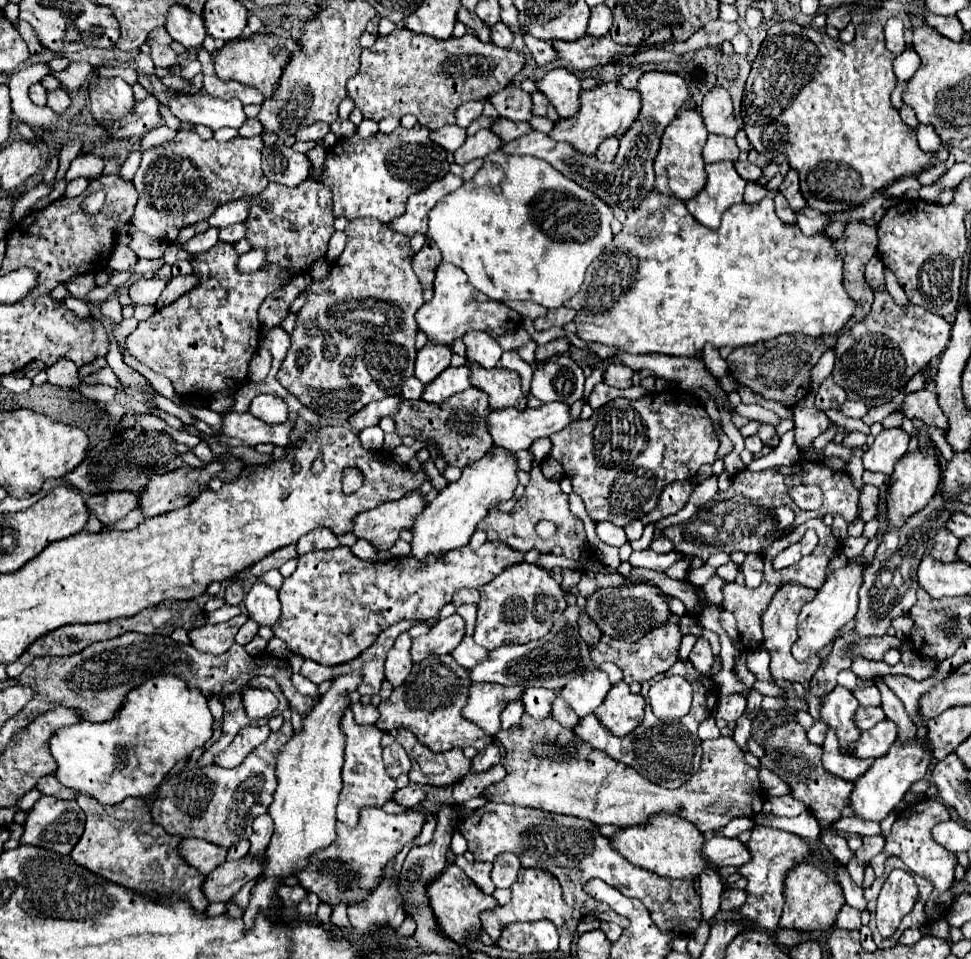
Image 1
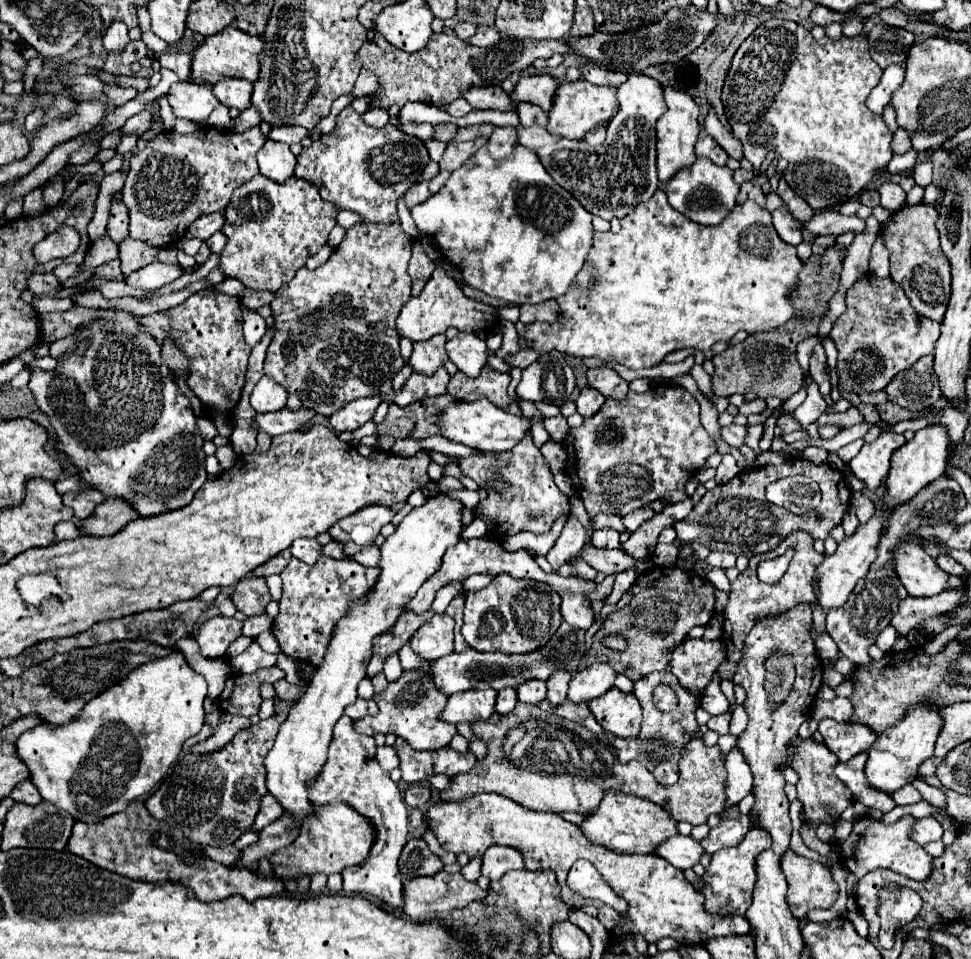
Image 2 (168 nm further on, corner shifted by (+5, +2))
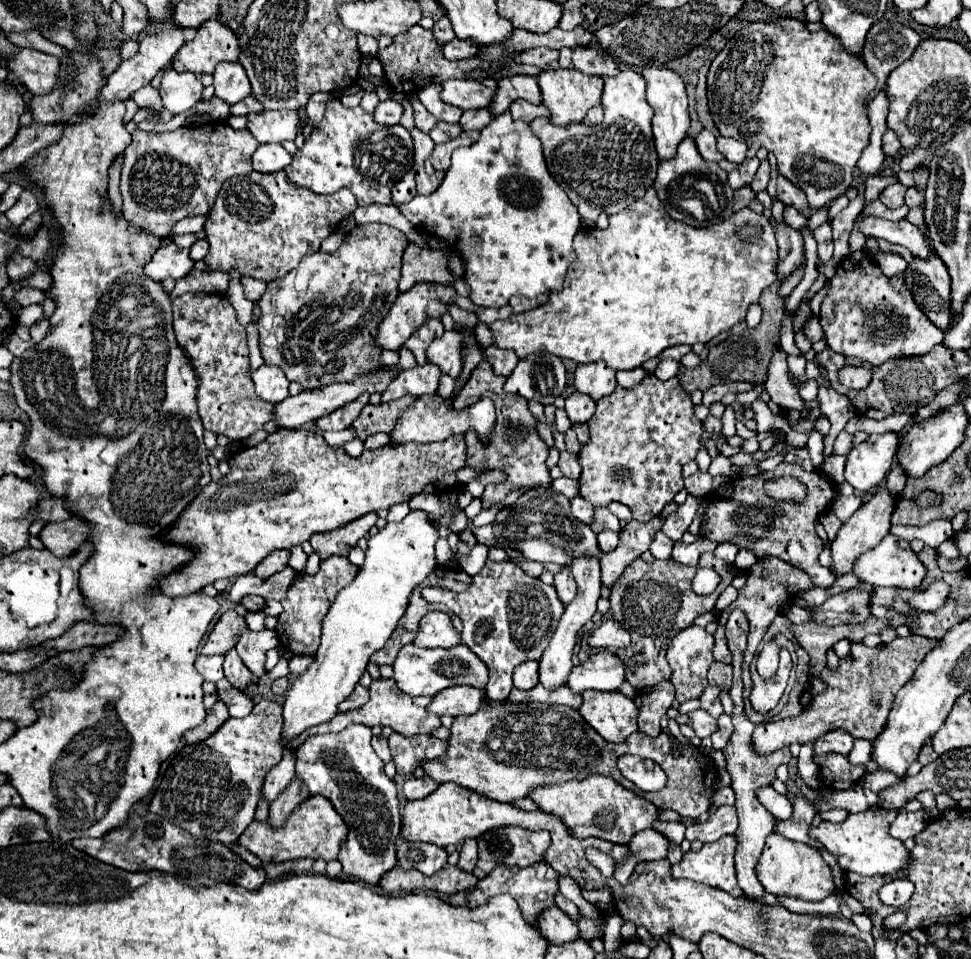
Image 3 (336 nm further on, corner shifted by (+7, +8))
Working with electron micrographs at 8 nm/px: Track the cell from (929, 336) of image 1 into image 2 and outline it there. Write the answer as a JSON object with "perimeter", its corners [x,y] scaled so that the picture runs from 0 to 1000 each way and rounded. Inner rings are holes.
{"perimeter":[[[892,286],[871,304],[871,323],[859,336],[855,352],[863,365],[861,390],[865,411],[886,413],[910,407],[927,386],[935,386],[945,373],[960,369],[968,352],[968,338],[947,330],[923,294]]]}

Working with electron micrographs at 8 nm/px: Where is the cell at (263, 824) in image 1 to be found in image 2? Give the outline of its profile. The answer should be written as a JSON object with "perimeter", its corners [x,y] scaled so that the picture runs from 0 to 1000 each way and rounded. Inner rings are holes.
{"perimeter":[[[274,828],[274,830],[270,832],[266,851],[264,851],[262,859],[260,859],[262,868],[264,868],[264,865],[270,865],[270,863],[276,861],[276,859],[280,859],[280,857],[282,857],[284,853],[288,853],[288,851],[290,851],[290,843],[288,843],[288,838],[282,834],[280,828]]]}

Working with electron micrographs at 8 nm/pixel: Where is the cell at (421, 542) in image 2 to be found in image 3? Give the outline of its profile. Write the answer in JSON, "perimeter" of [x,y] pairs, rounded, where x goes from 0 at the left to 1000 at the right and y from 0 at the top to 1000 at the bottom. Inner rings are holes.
{"perimeter":[[[422,534],[414,544],[398,546],[379,561],[375,588],[369,592],[367,603],[348,617],[334,644],[332,672],[323,682],[323,690],[301,711],[299,719],[295,722],[290,745],[292,780],[297,780],[297,774],[311,765],[311,761],[338,753],[346,747],[348,734],[363,724],[379,694],[381,684],[389,680],[404,663],[410,647],[420,634],[424,615],[449,592],[449,563],[451,553],[441,542],[439,534]]]}

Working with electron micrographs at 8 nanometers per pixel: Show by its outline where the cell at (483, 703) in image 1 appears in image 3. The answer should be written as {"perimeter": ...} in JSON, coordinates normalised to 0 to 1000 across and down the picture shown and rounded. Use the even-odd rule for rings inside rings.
{"perimeter":[[[473,714],[457,717],[451,722],[451,726],[445,728],[441,734],[441,742],[449,747],[476,747],[476,745],[486,745],[492,740],[496,734],[498,719],[492,719],[486,715]]]}

